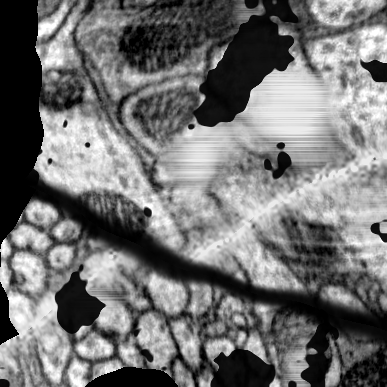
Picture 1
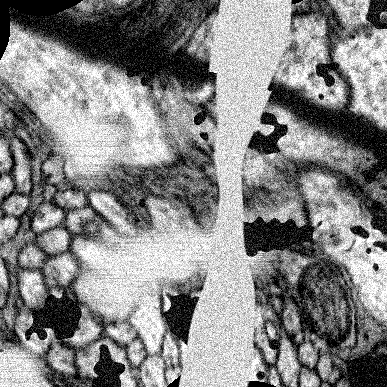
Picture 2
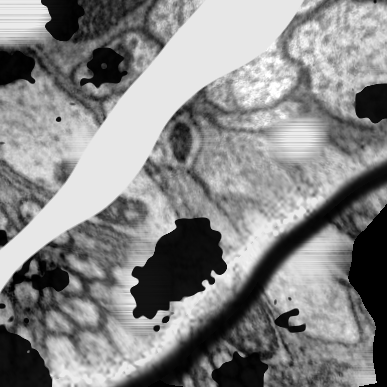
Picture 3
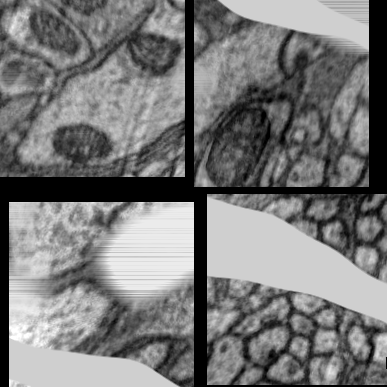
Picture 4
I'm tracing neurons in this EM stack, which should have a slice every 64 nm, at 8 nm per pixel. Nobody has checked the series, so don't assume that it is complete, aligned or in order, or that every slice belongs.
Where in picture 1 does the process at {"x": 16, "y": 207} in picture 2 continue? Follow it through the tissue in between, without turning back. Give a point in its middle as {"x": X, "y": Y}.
{"x": 70, "y": 229}

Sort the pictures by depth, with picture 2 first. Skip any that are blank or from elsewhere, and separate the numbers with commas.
2, 3, 4, 1

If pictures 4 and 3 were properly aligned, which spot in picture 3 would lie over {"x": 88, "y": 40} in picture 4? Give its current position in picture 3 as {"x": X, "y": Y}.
{"x": 61, "y": 67}

